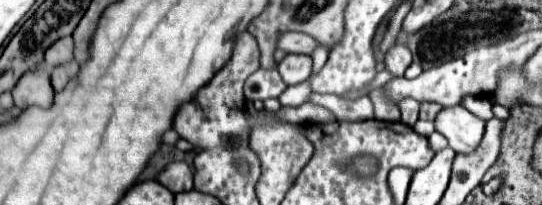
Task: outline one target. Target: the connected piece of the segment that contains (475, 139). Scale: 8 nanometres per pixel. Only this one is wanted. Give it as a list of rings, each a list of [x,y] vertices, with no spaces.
[[[454,105],[454,107],[444,107],[436,115],[436,131],[440,131],[450,147],[456,153],[472,153],[480,145],[480,139],[484,137],[484,127],[486,121],[470,113],[466,107]]]

